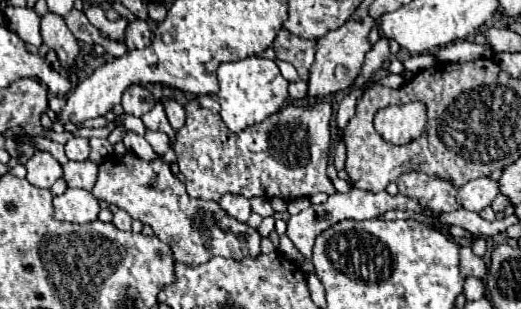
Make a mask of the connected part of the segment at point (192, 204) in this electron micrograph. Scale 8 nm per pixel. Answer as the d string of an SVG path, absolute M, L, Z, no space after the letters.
M127 151L125 155L103 161L99 165L99 179L93 187L93 195L99 201L115 203L133 219L149 225L155 235L173 249L175 261L187 267L207 263L215 255L243 259L257 257L261 253L261 235L257 233L257 229L231 219L231 215L227 215L227 211L223 211L217 201L191 199L185 191L185 185L171 173L169 163L163 157L143 161L135 153Z

